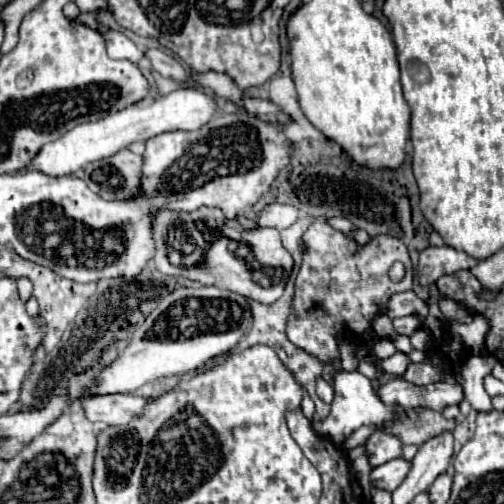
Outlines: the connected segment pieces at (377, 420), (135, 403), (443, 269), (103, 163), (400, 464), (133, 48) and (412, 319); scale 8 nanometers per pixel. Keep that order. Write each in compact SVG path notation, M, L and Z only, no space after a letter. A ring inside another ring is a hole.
M336 370L334 372L334 400L332 400L332 410L330 410L330 416L322 422L312 422L312 428L318 436L334 442L334 444L342 444L350 432L354 432L356 428L360 426L382 426L386 424L392 414L394 414L394 408L392 406L386 406L376 394L374 394L374 388L372 388L372 382L360 374L360 372L346 372L346 370Z
M84 394L80 406L90 422L98 424L126 424L140 414L148 400L132 394Z
M428 246L420 252L418 260L418 282L420 286L428 286L436 282L444 274L454 274L458 270L470 270L476 264L472 256L466 252L458 252L450 246Z
M120 150L110 158L90 162L84 168L84 182L106 200L126 200L138 194L140 168L142 156Z
M396 458L396 460L390 460L382 466L376 466L372 468L370 472L370 484L374 488L380 488L380 490L386 490L386 492L394 492L402 480L406 478L410 470L410 462L402 460L402 458Z
M106 32L104 34L106 48L110 58L114 60L130 60L130 62L140 62L144 58L144 50L138 48L130 38L126 38L122 32Z
M406 316L406 318L394 318L392 320L392 326L398 334L404 334L404 336L412 336L418 328L420 328L422 320L416 318L416 316Z

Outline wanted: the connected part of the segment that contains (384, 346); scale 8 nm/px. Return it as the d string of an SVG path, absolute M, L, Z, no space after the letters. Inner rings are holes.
M378 340L376 342L376 356L378 358L390 358L392 354L396 354L396 346L388 340Z

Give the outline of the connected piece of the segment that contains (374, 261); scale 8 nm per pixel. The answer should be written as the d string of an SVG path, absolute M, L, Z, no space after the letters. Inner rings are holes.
M316 218L302 238L308 246L302 266L296 278L296 292L292 300L292 314L288 318L288 340L298 348L318 356L322 362L338 360L338 334L334 330L336 322L346 322L346 338L354 338L358 344L360 336L370 328L376 314L386 308L392 294L412 288L414 270L402 240L394 236L374 236L366 246L350 240L342 232L334 230L326 218ZM394 262L402 262L406 274L400 282L388 278L388 270Z

